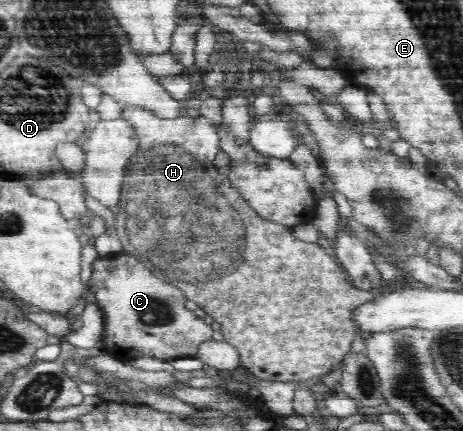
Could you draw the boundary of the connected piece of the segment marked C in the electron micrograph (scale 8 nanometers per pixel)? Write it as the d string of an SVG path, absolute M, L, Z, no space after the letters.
M119 252L111 257L98 257L92 264L93 275L88 286L95 287L96 305L103 313L104 333L101 349L104 353L124 362L130 362L144 355L157 359L173 360L181 357L195 356L201 343L211 341L213 329L203 318L195 316L194 311L185 307L188 298L181 289L173 288L168 281L157 277L147 266L143 265L129 252Z

